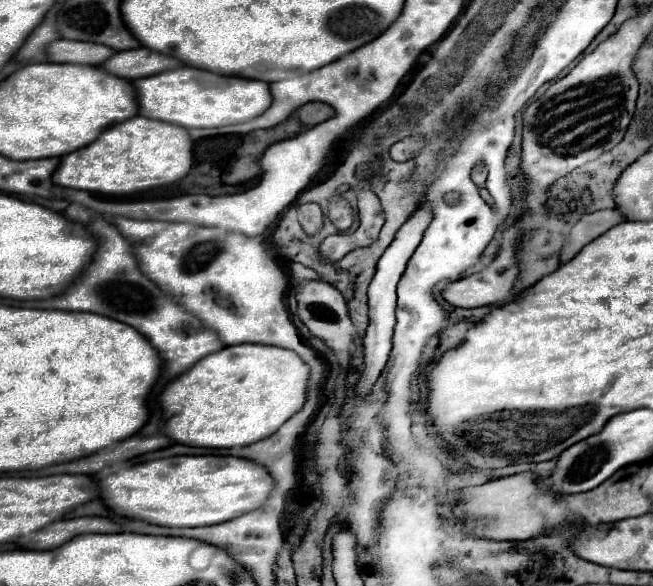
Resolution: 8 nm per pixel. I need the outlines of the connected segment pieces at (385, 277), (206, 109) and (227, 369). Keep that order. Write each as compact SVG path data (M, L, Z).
M421 202L413 214L407 218L407 222L397 230L393 242L389 244L389 248L383 252L379 264L377 264L377 274L373 278L373 282L369 284L369 328L367 328L367 334L365 334L365 340L363 340L363 346L365 346L365 372L363 372L363 378L357 386L357 392L363 396L369 392L369 388L373 386L373 382L377 380L377 376L381 374L381 370L385 368L385 362L389 358L389 352L391 352L391 336L393 336L393 326L395 326L395 304L397 304L397 284L405 272L405 266L409 262L409 258L413 256L415 248L419 246L421 238L423 238L423 232L427 230L427 226L431 224L433 220L433 212L429 208L429 204Z
M191 66L139 78L133 82L133 86L137 92L141 116L171 122L187 130L241 124L261 116L271 106L271 90L267 82L239 76L221 76Z
M267 344L225 346L223 350L199 360L199 364L165 386L165 390L161 392L161 406L167 418L163 432L177 444L197 448L235 448L255 444L275 434L293 414L297 414L305 406L307 382L309 368L293 350Z

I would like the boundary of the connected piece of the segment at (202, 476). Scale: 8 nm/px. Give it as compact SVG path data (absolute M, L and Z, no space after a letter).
M173 456L121 470L101 482L101 496L119 514L159 526L211 526L261 508L271 490L273 476L261 464L237 456Z

